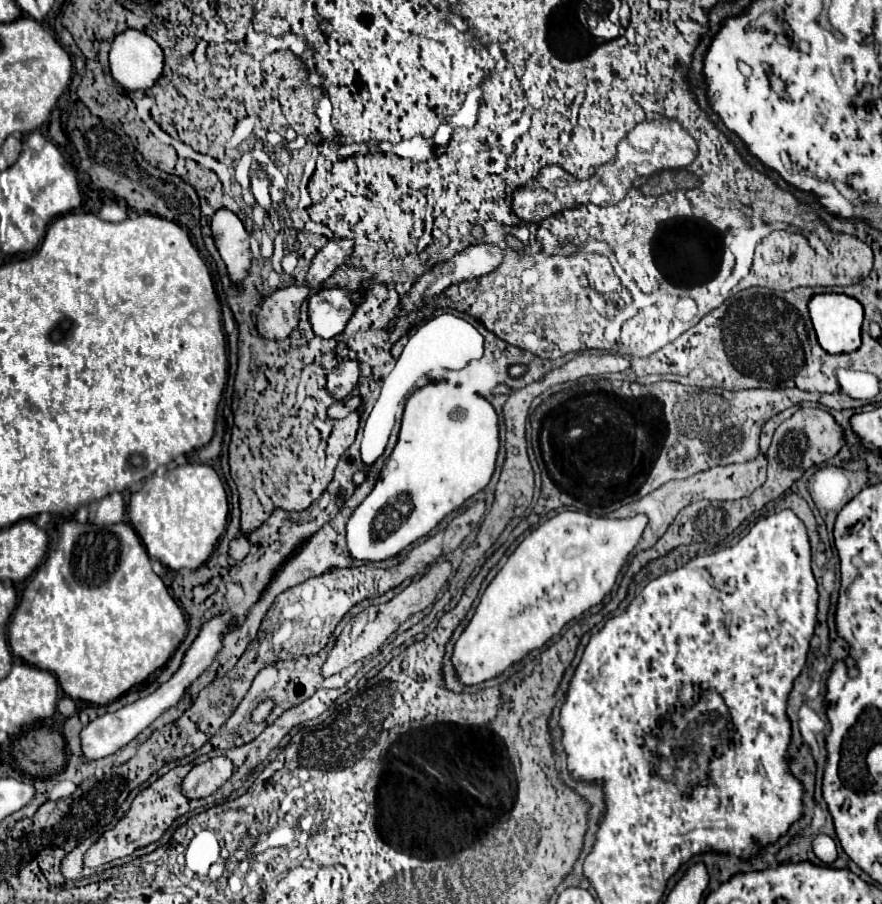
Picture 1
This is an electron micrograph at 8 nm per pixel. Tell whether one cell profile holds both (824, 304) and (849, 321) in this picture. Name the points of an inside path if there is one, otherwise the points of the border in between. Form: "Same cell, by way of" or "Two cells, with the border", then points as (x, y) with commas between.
Same cell, by way of (836, 317)

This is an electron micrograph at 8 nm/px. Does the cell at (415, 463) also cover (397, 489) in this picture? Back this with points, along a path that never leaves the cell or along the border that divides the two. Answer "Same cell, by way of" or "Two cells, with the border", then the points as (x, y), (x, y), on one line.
Same cell, by way of (402, 475)

